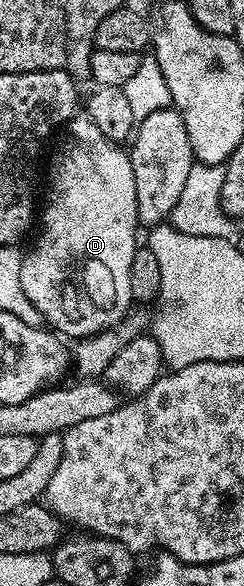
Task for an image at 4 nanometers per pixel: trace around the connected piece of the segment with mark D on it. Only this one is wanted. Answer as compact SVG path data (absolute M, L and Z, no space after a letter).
M77 114L66 125L67 141L51 176L47 205L43 208L43 229L28 252L22 253L21 290L33 302L40 317L60 337L95 336L123 319L133 307L129 290L129 266L137 247L135 228L140 227L137 214L137 182L133 182L133 166L126 147L102 133L94 119Z

